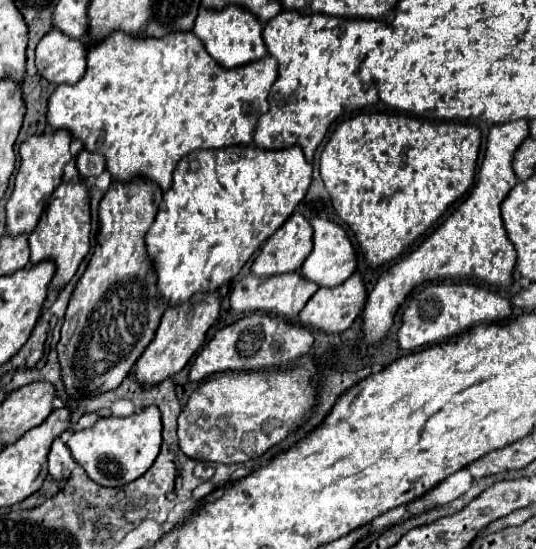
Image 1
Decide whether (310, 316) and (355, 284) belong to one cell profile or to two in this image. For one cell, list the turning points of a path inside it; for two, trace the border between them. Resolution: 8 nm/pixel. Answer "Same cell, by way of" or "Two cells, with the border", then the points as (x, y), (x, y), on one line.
Same cell, by way of (355, 296)

